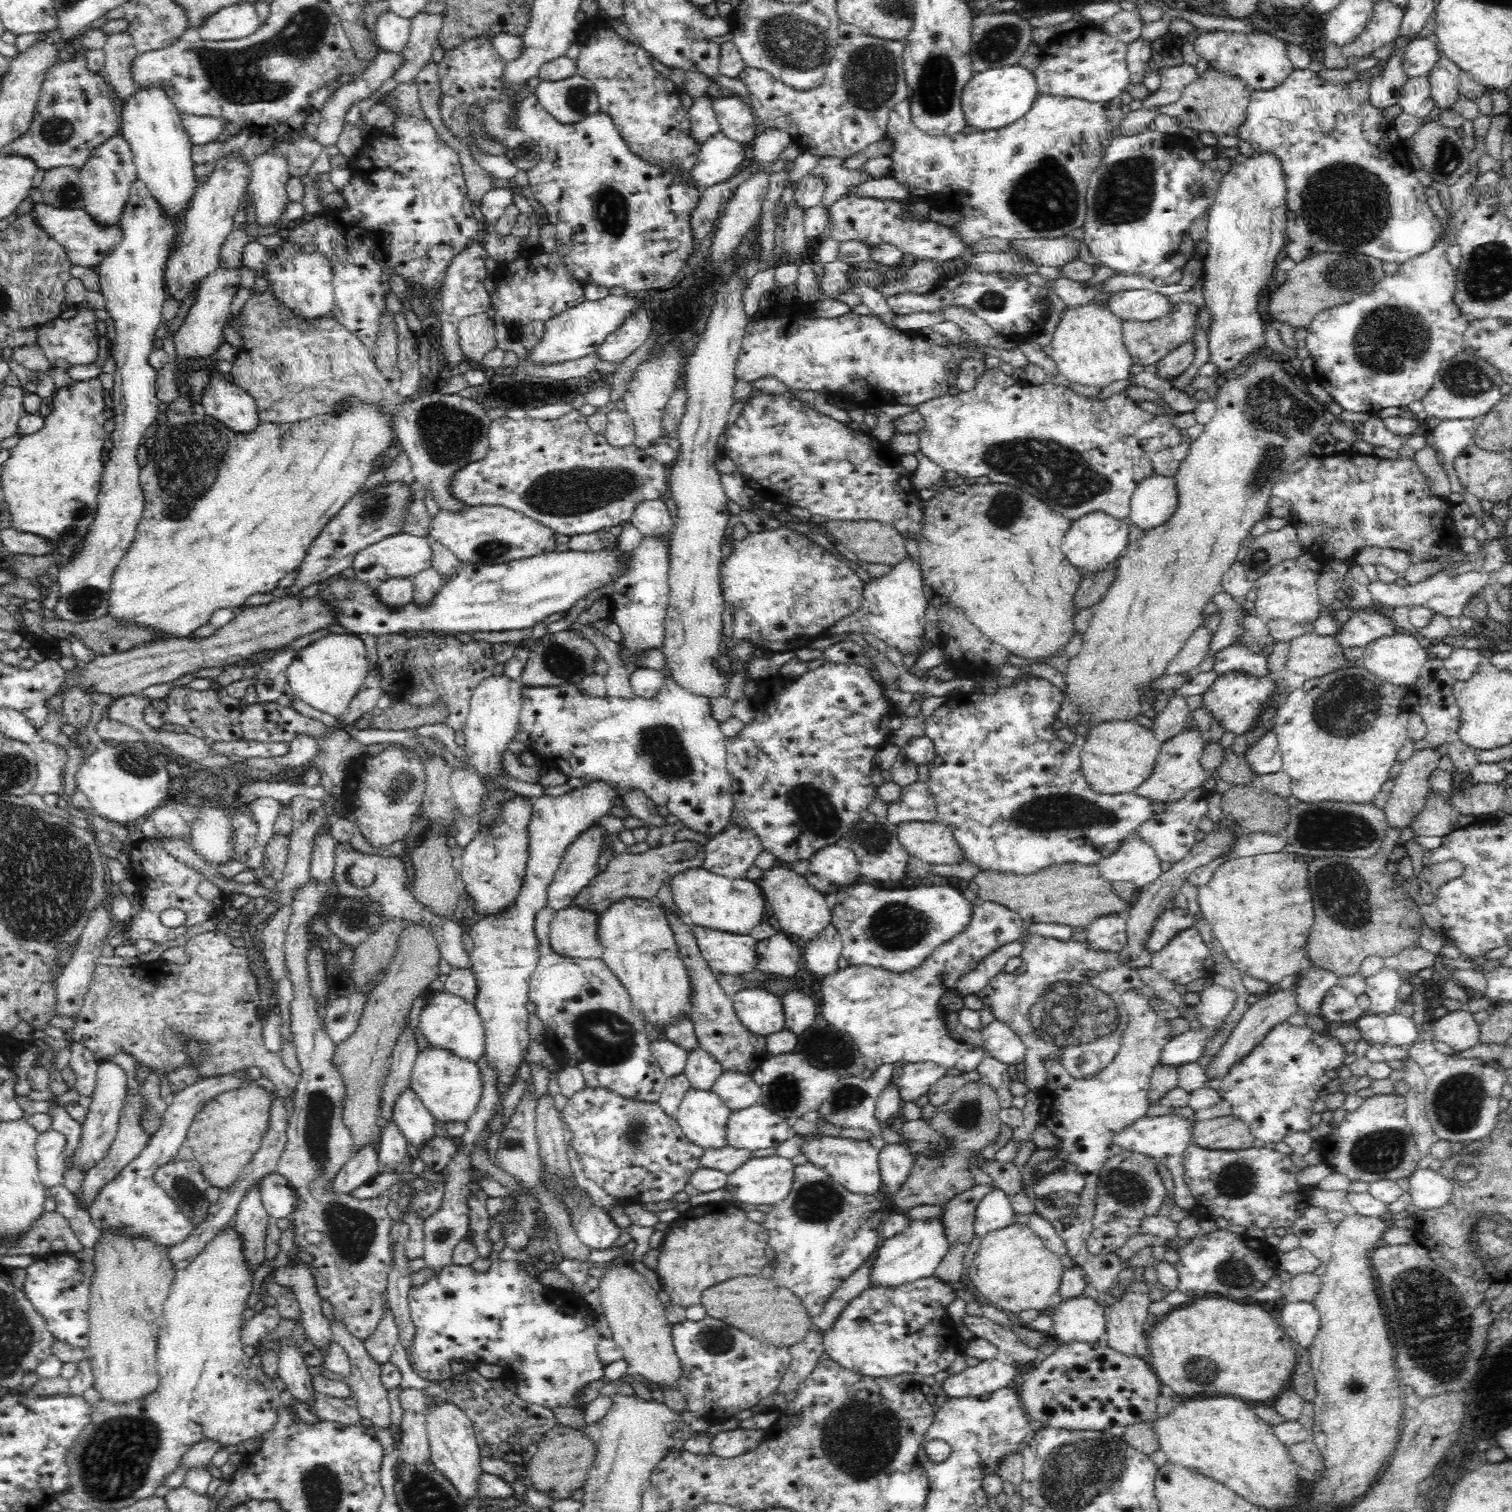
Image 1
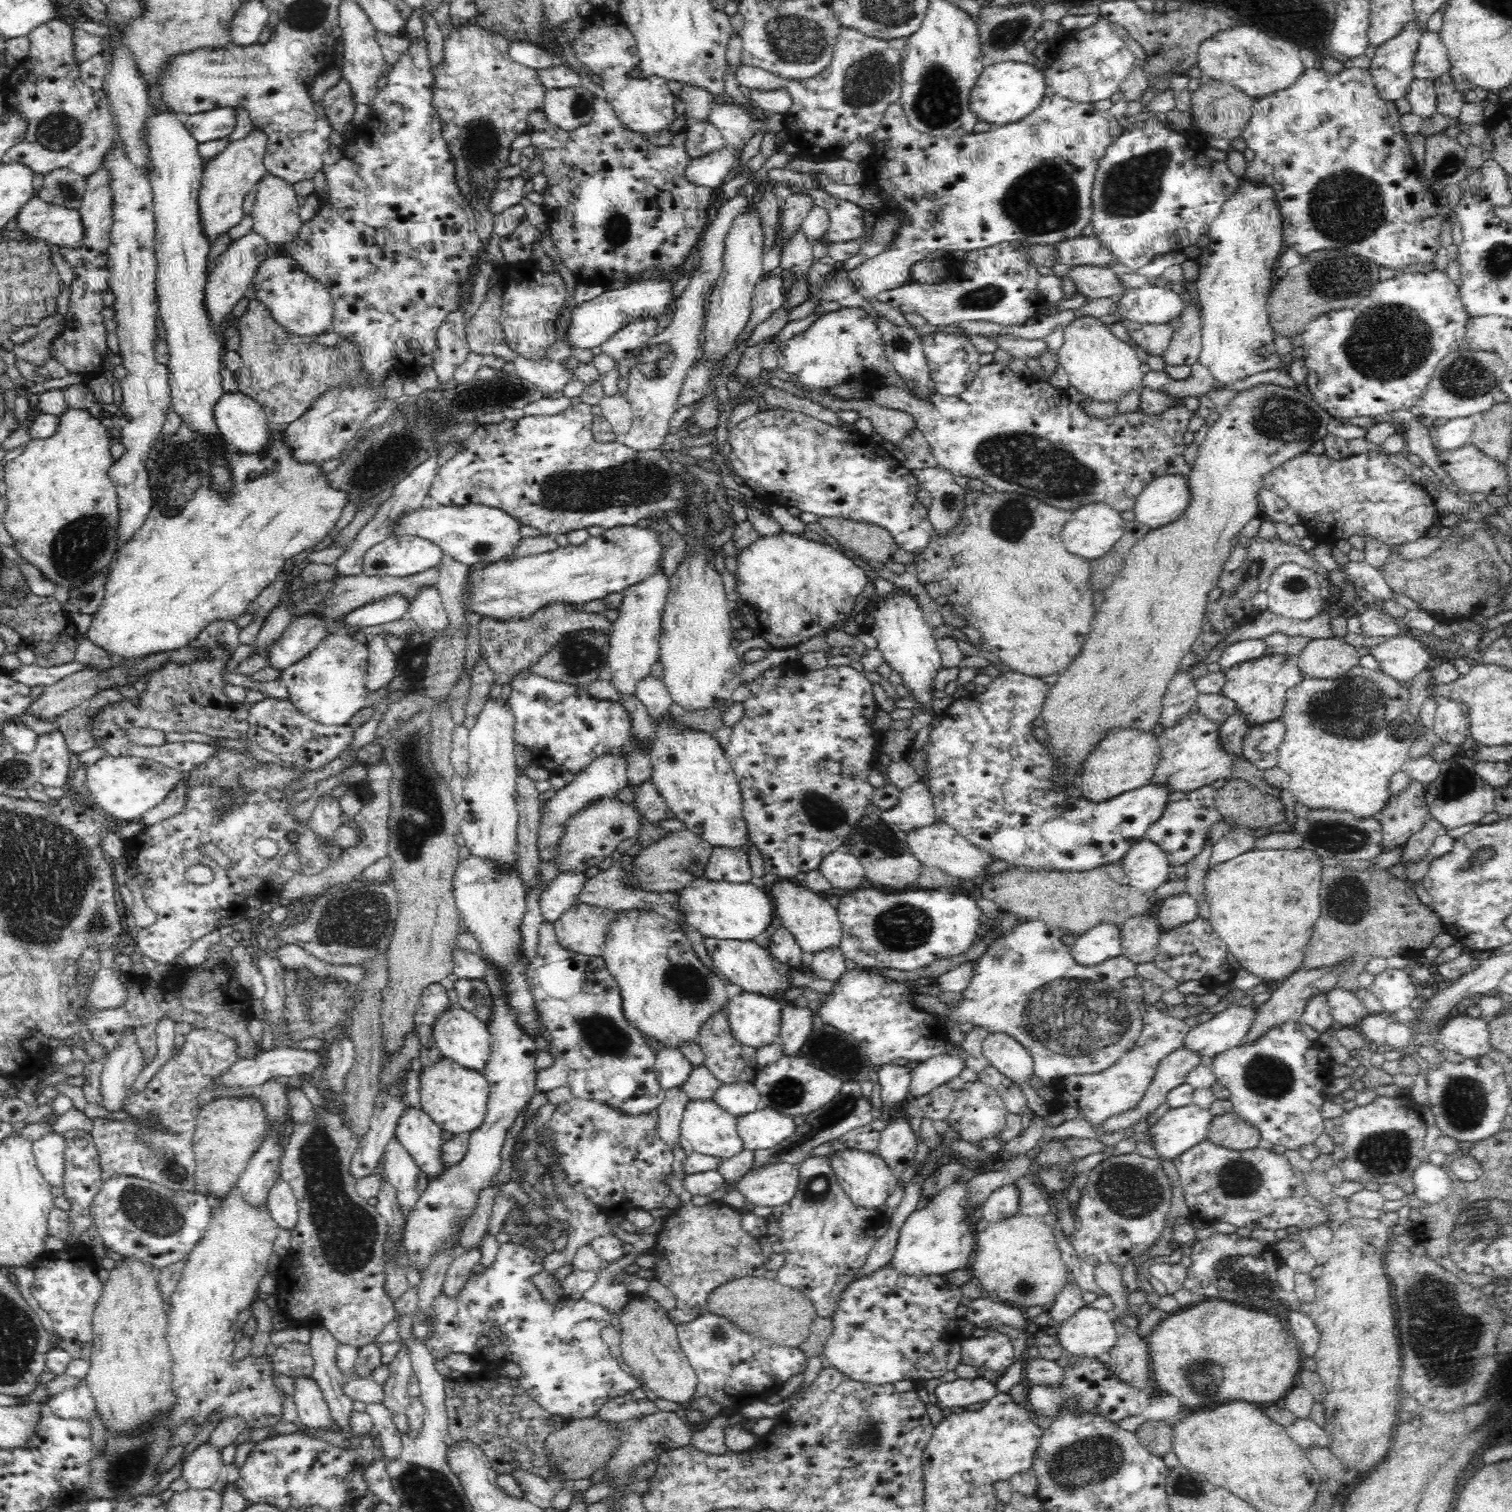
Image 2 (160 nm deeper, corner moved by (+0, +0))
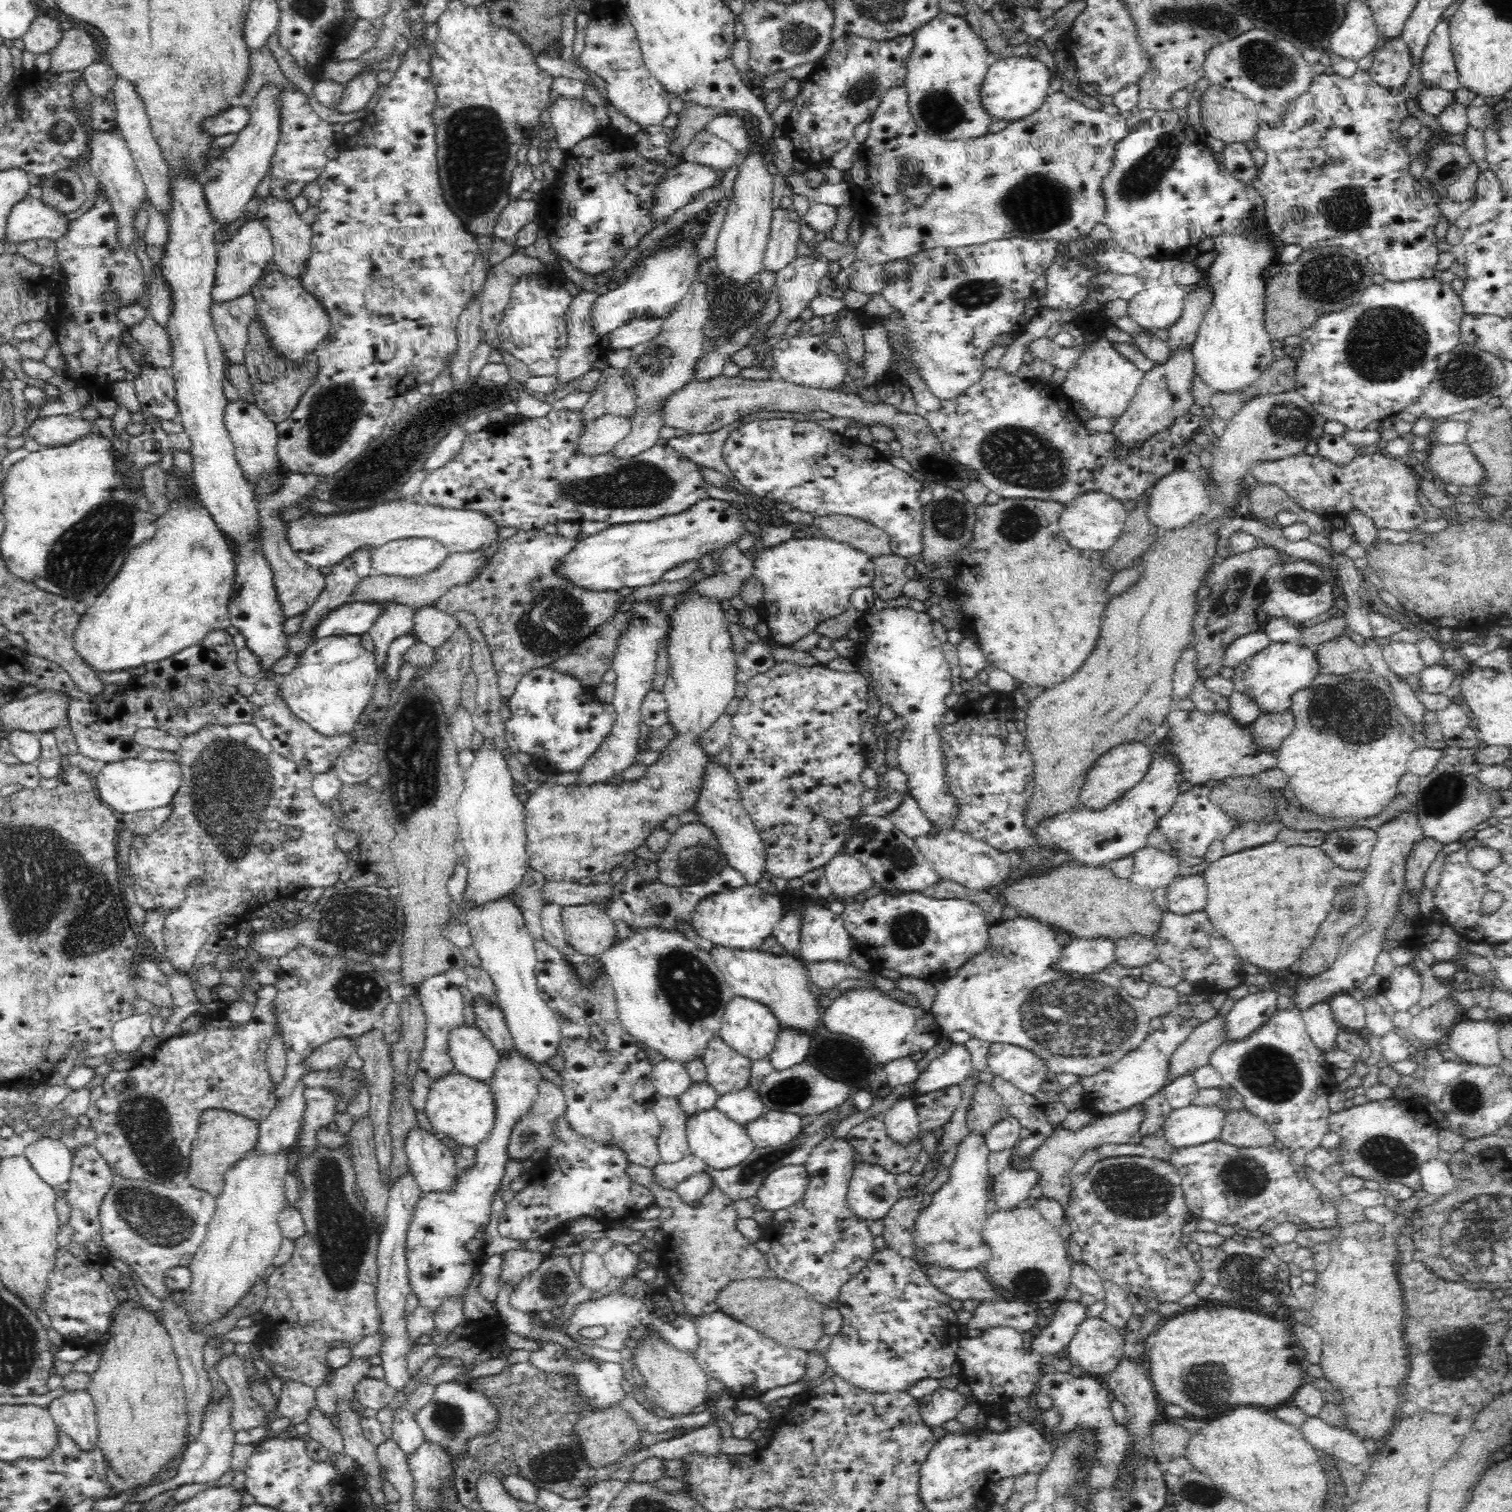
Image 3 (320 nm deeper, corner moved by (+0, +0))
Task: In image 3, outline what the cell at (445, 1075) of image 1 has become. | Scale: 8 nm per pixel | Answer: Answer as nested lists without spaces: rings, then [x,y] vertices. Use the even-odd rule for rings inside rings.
[[[458,1071],[440,1076],[432,1082],[426,1098],[425,1114],[433,1130],[440,1136],[448,1136],[460,1146],[476,1148],[492,1132],[496,1116],[494,1093],[489,1083],[474,1080]]]

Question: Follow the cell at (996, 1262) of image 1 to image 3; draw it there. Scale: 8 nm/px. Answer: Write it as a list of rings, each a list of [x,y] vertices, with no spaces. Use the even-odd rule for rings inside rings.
[[[1027,1205],[1012,1210],[997,1208],[987,1216],[983,1238],[991,1249],[991,1258],[982,1271],[986,1280],[999,1288],[1009,1300],[1033,1306],[1049,1302],[1055,1306],[1062,1299],[1070,1285],[1073,1260],[1059,1230],[1042,1213]]]

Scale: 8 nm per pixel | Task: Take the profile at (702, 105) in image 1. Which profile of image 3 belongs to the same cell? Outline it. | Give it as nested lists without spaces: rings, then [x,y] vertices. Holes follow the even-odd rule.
[[[705,130],[693,137],[694,140],[684,148],[684,160],[710,166],[720,175],[723,175],[734,164],[738,151],[726,140]]]

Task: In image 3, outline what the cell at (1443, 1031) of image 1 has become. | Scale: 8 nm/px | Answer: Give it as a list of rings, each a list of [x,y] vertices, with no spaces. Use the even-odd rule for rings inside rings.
[[[1468,1020],[1460,1021],[1451,1027],[1451,1032],[1445,1038],[1450,1049],[1458,1059],[1480,1065],[1500,1065],[1503,1062],[1503,1054],[1499,1048],[1499,1026],[1492,1020]]]

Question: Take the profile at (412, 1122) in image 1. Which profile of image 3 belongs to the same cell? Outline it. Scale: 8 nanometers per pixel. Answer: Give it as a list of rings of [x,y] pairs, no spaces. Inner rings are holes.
[[[416,1126],[406,1136],[408,1166],[420,1190],[448,1192],[458,1182],[460,1172],[452,1149],[442,1144],[439,1135]]]

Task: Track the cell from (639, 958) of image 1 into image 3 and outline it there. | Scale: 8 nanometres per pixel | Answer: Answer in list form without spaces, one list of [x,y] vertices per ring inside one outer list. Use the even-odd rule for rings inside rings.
[[[648,926],[630,932],[624,940],[617,940],[599,957],[615,990],[619,1021],[632,1039],[643,1048],[652,1048],[664,1058],[680,1064],[702,1058],[706,1046],[720,1030],[727,1004],[735,997],[724,973],[708,951],[698,948],[682,933]]]

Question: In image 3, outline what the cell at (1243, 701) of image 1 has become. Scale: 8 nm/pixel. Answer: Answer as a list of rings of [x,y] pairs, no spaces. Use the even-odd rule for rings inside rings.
[[[1298,641],[1277,642],[1236,666],[1231,680],[1234,683],[1234,691],[1250,695],[1262,713],[1277,713],[1290,709],[1294,692],[1308,688],[1320,670],[1316,651]]]

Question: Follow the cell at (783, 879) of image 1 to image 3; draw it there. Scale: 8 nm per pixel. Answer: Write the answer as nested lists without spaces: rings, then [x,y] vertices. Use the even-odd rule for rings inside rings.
[[[808,902],[804,906],[801,906],[800,903],[800,908],[803,909],[800,912],[800,917],[802,917],[802,924],[800,924],[801,941],[797,956],[806,964],[826,962],[826,960],[851,964],[850,954],[854,948],[851,946],[851,935],[845,927],[841,915],[836,915],[823,903]]]

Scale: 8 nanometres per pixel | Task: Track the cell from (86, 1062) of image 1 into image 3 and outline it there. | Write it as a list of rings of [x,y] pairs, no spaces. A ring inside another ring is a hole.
[[[274,985],[261,986],[256,996],[253,1017],[249,1023],[237,1024],[234,1028],[208,1026],[176,1035],[159,1044],[154,1054],[142,1056],[131,1069],[108,1072],[104,1082],[90,1090],[89,1106],[85,1114],[97,1132],[94,1145],[117,1178],[185,1184],[192,1143],[197,1137],[202,1112],[221,1108],[258,1123],[270,1116],[278,1097],[276,1083],[268,1074],[266,1050],[271,1039],[279,1034],[274,1025],[277,1015],[274,1015],[276,1012],[272,1003],[277,996],[277,988]]]

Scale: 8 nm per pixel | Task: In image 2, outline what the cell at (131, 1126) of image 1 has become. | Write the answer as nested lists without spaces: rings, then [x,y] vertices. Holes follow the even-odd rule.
[[[164,1015],[155,1028],[157,1034],[157,1053],[154,1058],[142,1069],[140,1076],[135,1080],[132,1091],[140,1092],[146,1083],[158,1072],[158,1069],[168,1062],[176,1036],[176,1021],[170,1015]]]

